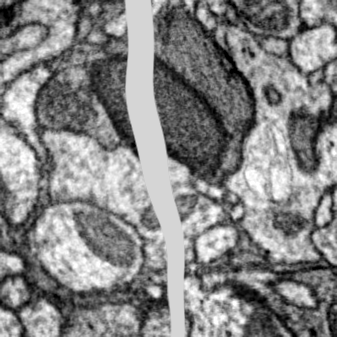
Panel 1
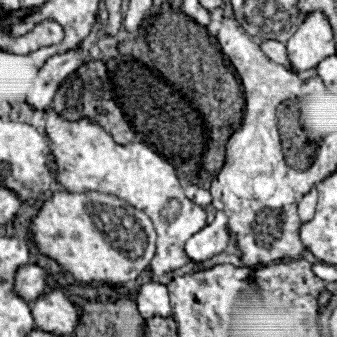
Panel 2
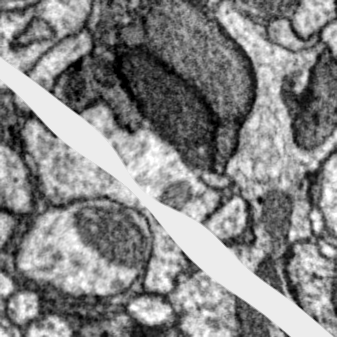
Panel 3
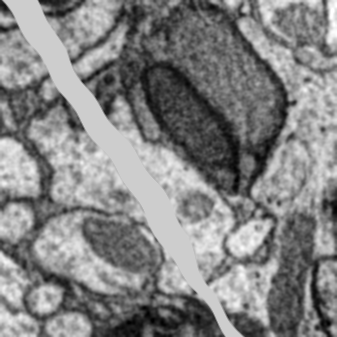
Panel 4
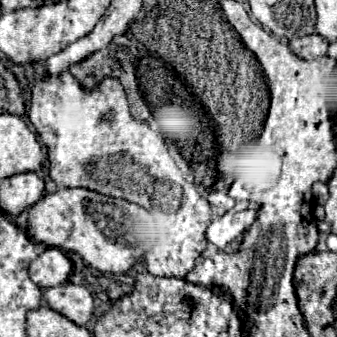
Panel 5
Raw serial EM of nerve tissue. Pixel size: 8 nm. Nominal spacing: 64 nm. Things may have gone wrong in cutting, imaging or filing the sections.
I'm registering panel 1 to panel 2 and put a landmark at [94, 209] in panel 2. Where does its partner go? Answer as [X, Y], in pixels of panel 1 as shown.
[74, 213]

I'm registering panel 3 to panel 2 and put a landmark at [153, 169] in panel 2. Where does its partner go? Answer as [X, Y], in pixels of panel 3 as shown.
[158, 160]

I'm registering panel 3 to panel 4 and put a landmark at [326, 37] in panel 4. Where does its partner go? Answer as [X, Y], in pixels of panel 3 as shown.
[303, 10]

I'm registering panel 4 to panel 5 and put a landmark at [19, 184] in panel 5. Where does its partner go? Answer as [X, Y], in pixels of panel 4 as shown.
[16, 205]

